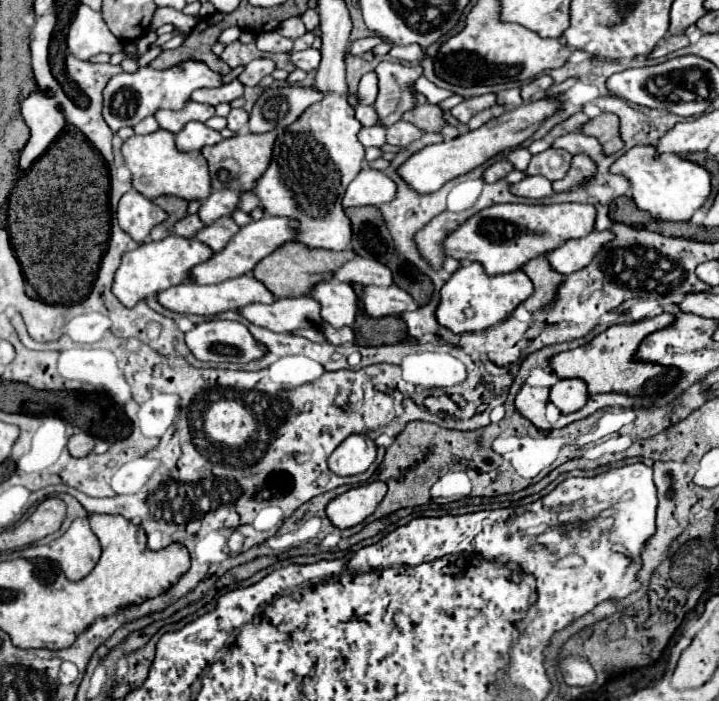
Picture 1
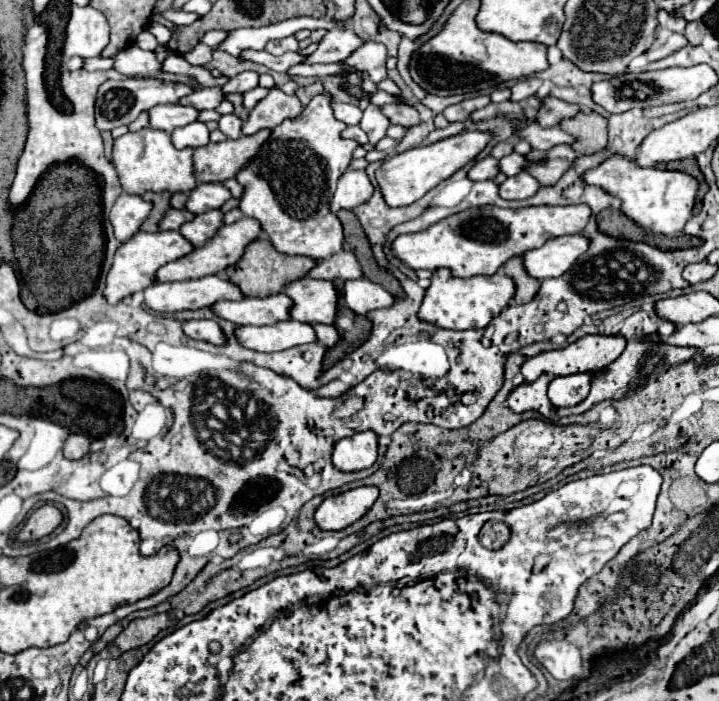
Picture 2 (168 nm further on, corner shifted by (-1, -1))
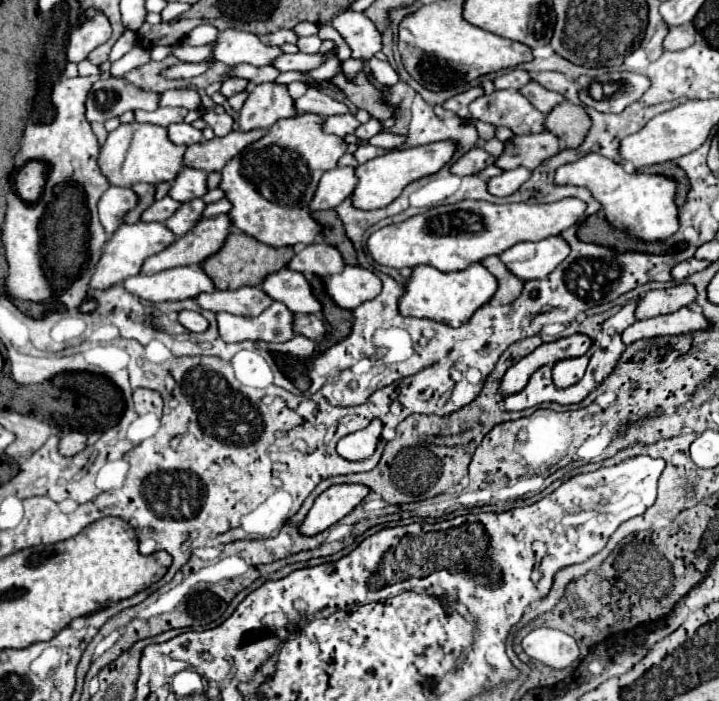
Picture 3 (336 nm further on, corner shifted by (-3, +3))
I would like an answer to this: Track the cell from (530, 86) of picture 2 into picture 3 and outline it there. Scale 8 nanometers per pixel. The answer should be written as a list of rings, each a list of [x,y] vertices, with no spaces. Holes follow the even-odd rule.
[[[510,70],[510,72],[506,72],[506,74],[502,74],[502,76],[498,76],[496,80],[494,80],[494,86],[496,86],[496,90],[520,90],[524,84],[528,84],[532,78],[530,78],[530,74],[528,72],[524,72],[524,70]]]

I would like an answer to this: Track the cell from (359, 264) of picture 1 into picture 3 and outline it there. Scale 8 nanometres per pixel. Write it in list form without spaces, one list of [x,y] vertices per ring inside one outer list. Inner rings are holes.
[[[320,242],[320,244],[298,248],[288,268],[304,274],[310,272],[316,276],[332,276],[342,272],[342,268],[346,268],[346,262],[342,260],[342,254],[338,252],[338,248],[326,242]]]

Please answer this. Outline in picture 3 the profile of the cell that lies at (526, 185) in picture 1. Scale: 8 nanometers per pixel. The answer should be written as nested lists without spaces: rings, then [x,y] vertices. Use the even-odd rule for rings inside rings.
[[[514,168],[508,172],[502,172],[500,176],[494,176],[488,180],[488,192],[494,196],[510,196],[514,194],[528,178],[532,172],[528,168]]]

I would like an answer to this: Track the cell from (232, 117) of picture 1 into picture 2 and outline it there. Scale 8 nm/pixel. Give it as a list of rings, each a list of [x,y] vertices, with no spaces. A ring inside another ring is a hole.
[[[234,114],[222,116],[218,120],[218,130],[226,136],[226,138],[238,138],[242,134],[242,120],[236,118]]]

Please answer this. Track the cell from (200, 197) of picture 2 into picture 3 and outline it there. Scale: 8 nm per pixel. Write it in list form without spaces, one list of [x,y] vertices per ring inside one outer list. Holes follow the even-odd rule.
[[[184,168],[176,180],[172,182],[170,188],[170,196],[178,202],[186,202],[186,200],[194,200],[194,198],[202,198],[208,192],[206,186],[206,178],[208,174],[202,170],[194,170],[194,168]]]

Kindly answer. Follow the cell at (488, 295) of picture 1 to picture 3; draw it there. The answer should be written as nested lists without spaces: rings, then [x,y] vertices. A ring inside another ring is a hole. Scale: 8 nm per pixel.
[[[472,264],[460,272],[440,272],[434,266],[416,266],[414,274],[406,282],[406,292],[400,298],[400,314],[412,318],[430,318],[448,326],[466,324],[472,314],[488,304],[498,290],[498,280],[490,276],[482,264]]]

